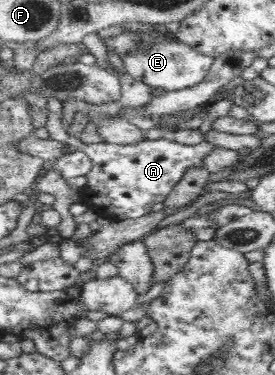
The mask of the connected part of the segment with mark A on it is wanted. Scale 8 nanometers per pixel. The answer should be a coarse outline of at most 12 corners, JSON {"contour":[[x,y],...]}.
{"contour":[[48,104],[52,139],[86,153],[78,190],[111,221],[140,219],[221,150],[170,138],[86,144]]}

